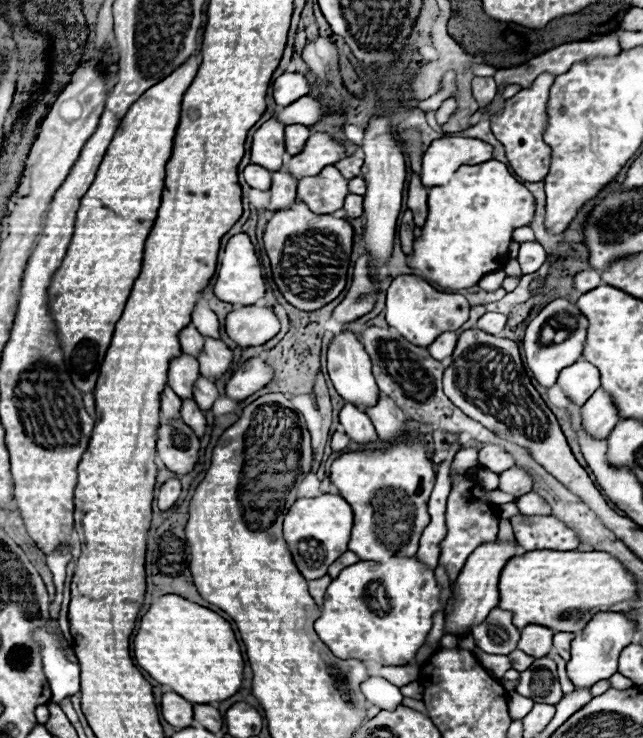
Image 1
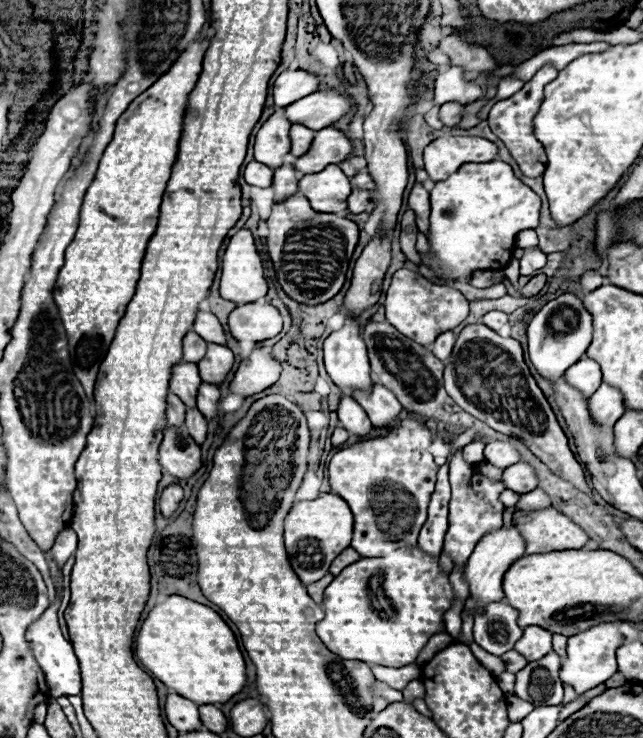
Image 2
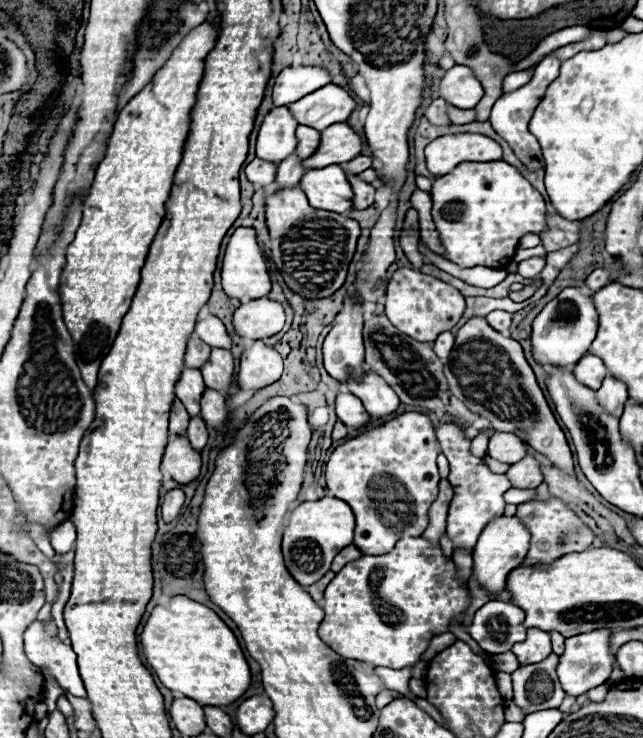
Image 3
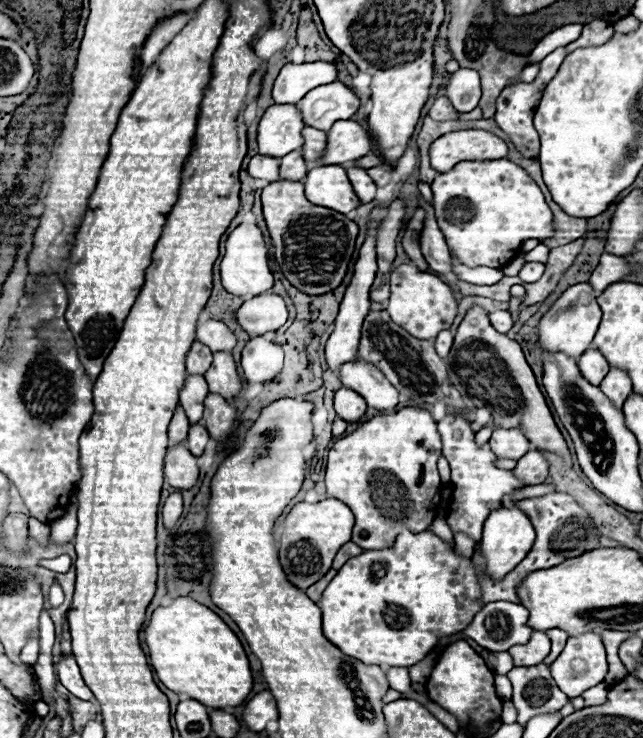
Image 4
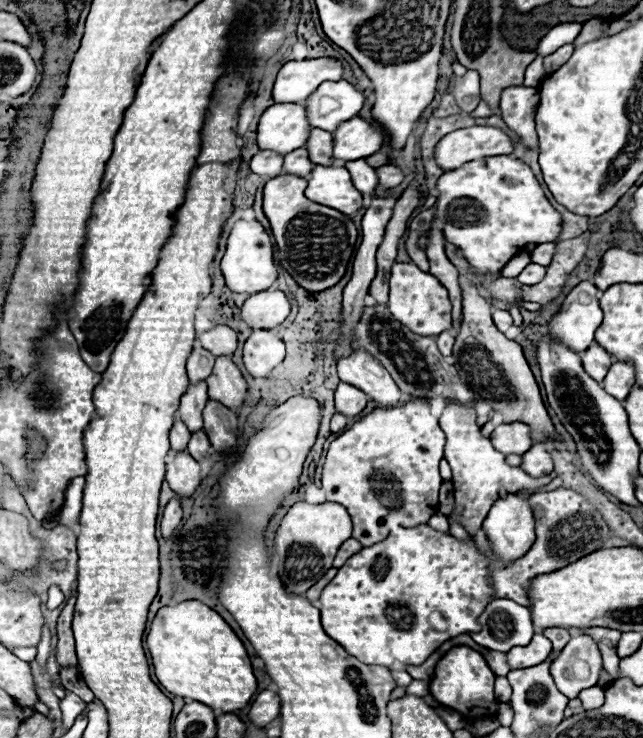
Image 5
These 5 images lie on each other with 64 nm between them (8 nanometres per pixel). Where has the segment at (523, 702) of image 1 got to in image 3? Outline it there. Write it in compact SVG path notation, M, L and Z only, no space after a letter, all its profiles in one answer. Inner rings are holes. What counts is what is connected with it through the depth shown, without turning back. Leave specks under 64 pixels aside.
M506 700L506 706L504 706L504 714L506 714L506 722L522 722L524 720L524 712L522 708L518 708L512 700Z

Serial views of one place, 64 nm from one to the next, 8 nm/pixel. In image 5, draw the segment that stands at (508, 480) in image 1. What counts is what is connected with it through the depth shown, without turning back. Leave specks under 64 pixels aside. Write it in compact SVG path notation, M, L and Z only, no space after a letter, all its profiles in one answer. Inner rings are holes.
M534 444L528 452L522 456L522 468L530 476L546 476L552 472L552 454L546 444Z

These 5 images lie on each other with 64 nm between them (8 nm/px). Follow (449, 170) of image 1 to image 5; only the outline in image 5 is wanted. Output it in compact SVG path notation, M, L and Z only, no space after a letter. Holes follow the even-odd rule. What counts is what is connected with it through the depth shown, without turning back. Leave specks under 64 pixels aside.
M470 126L446 134L436 144L436 162L444 170L454 170L466 162L486 158L486 156L504 156L514 150L510 136L496 126Z

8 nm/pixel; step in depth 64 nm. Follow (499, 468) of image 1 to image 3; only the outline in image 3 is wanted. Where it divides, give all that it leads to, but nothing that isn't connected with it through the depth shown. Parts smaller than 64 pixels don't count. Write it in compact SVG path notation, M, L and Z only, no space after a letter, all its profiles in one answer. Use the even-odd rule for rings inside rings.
M494 432L488 444L488 456L506 464L516 464L516 460L526 456L526 442L514 432Z

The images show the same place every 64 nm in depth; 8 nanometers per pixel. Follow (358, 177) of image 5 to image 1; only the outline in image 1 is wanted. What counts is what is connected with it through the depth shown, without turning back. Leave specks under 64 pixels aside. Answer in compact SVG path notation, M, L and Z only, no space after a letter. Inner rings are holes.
M348 194L348 196L346 196L344 210L346 210L348 218L358 218L358 216L362 216L362 212L364 212L364 196Z

